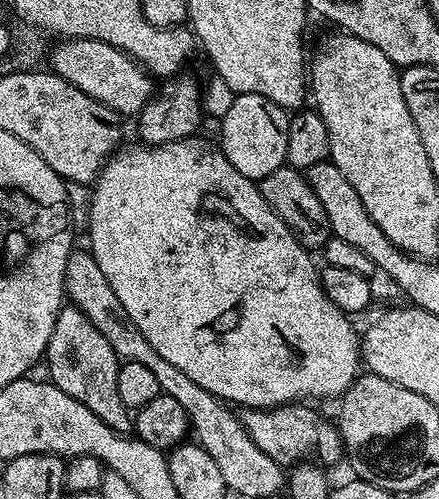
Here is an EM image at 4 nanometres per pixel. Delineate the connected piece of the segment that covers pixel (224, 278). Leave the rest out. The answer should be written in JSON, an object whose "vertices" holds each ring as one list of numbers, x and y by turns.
{"vertices":[[192,136,189,138,182,138,181,140,173,140,169,144,161,144,160,146,149,146,146,144,134,144,135,146,124,145,122,148,115,151,114,154,108,158,103,171,99,173,98,178,95,179,91,190,91,203,87,206,87,238,91,241,89,251,92,257,95,258,97,265,101,268,102,275,105,276,113,293,121,302,121,307,129,314,129,319,140,329,142,336,156,349,156,353,163,356,165,360,169,360,169,364,173,364,178,371,185,372,193,380,194,384,200,385,201,388,208,390,213,397,222,400,227,404,234,404,236,402,239,408,246,408,248,410,266,410,272,407,285,406,288,404,299,404,304,400,311,400,307,398,335,398,335,400,342,399,343,393,354,384,355,379,361,373,361,334,355,326,352,319,341,308,337,308,337,304,333,304,333,300,329,300,329,296,323,290,323,283,321,281,320,271,315,270,315,262,312,251,307,247,301,245,297,240,297,236,285,224,285,220,281,220,281,216,277,216,277,212,273,212,273,208,269,208,269,204,265,200,265,196,261,196,258,185,254,181,246,178,233,168,229,160,223,154,220,147,213,141,206,142,200,136]]}

